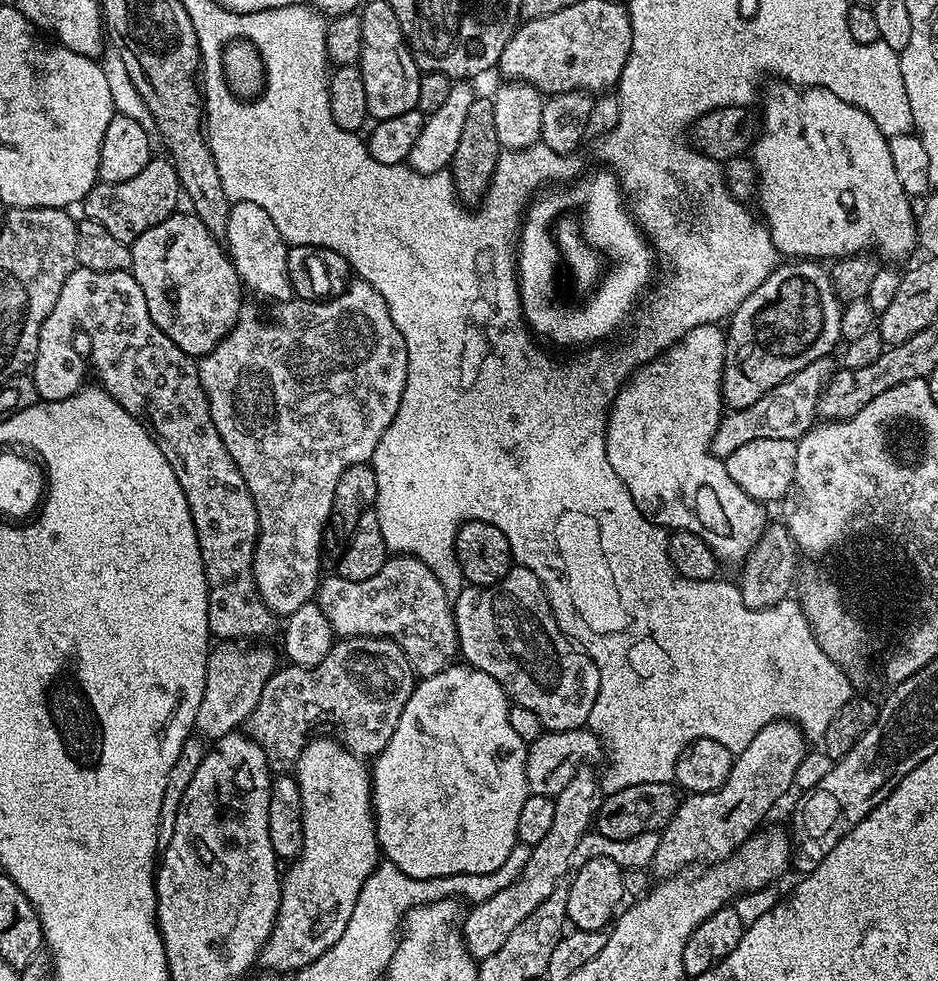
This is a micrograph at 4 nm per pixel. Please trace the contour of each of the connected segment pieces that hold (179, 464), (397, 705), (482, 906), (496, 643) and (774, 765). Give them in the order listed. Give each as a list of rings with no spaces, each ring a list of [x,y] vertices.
[[[78,266],[70,278],[66,278],[62,294],[58,294],[58,302],[54,302],[54,310],[50,310],[38,334],[38,354],[36,363],[30,369],[30,377],[41,401],[72,396],[85,383],[84,360],[72,345],[75,332],[88,336],[92,343],[92,364],[100,375],[99,383],[104,391],[109,392],[131,416],[150,429],[164,452],[166,462],[170,462],[170,470],[174,470],[174,478],[178,478],[178,486],[182,486],[182,494],[186,494],[208,583],[209,633],[220,642],[263,641],[260,639],[271,634],[278,620],[268,609],[252,573],[256,539],[260,533],[258,514],[254,498],[234,458],[230,458],[230,450],[226,450],[226,442],[222,442],[214,426],[214,418],[210,418],[210,406],[200,381],[197,361],[178,350],[178,346],[174,346],[174,342],[170,342],[170,338],[158,330],[154,318],[150,318],[150,310],[146,310],[146,294],[142,294],[142,286],[138,286],[131,271],[99,272]]]
[[[345,636],[332,645],[330,654],[318,662],[316,668],[280,666],[262,686],[262,698],[246,721],[246,735],[264,751],[273,765],[295,765],[302,750],[313,739],[319,728],[337,728],[345,748],[361,758],[375,758],[390,742],[390,734],[402,718],[402,710],[416,689],[417,673],[408,661],[408,655],[393,640],[384,636]]]
[[[595,767],[579,768],[574,778],[566,782],[566,790],[554,797],[554,826],[550,826],[542,842],[531,845],[526,866],[522,866],[514,883],[506,886],[506,890],[498,890],[498,894],[490,898],[473,903],[467,909],[462,931],[464,944],[473,960],[479,962],[493,956],[506,943],[506,938],[510,938],[518,922],[534,914],[534,910],[538,910],[538,906],[542,906],[542,902],[546,902],[546,898],[550,898],[550,894],[561,887],[563,880],[560,879],[569,875],[574,850],[593,827],[598,807],[598,772],[592,768]]]
[[[513,566],[501,581],[484,587],[465,586],[454,600],[456,618],[456,642],[461,657],[471,667],[482,670],[504,687],[512,704],[534,710],[549,732],[574,730],[585,727],[590,710],[598,698],[600,671],[583,648],[569,640],[561,630],[552,613],[548,596],[535,572],[528,568]]]
[[[793,721],[770,722],[766,726],[762,726],[762,730],[758,730],[758,734],[754,734],[754,738],[750,742],[750,746],[746,746],[746,750],[735,753],[730,778],[726,778],[726,782],[722,782],[722,786],[718,786],[718,790],[685,795],[676,808],[675,814],[670,818],[670,822],[660,832],[658,854],[654,854],[651,863],[651,867],[656,868],[657,877],[667,878],[683,873],[687,869],[684,868],[687,864],[697,863],[696,865],[699,865],[701,862],[724,860],[731,852],[741,848],[748,841],[749,836],[765,823],[763,820],[767,818],[768,811],[788,791],[793,791],[798,762],[802,762],[802,758],[806,755],[804,744],[806,745],[806,737]]]

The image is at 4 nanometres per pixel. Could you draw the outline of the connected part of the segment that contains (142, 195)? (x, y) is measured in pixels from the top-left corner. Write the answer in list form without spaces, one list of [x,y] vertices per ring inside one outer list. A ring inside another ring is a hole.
[[[153,158],[134,178],[126,178],[126,182],[97,182],[82,201],[83,215],[94,222],[102,222],[118,242],[131,246],[150,226],[158,226],[166,218],[177,211],[179,200],[182,200],[182,189],[176,168],[171,159]]]

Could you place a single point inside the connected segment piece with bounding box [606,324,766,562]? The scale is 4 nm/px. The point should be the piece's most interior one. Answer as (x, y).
(660, 429)

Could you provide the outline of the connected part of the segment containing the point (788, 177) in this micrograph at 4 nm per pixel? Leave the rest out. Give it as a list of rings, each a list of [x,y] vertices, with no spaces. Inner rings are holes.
[[[776,82],[776,85],[764,96],[764,116],[762,112],[762,123],[759,125],[758,135],[750,148],[750,159],[756,169],[758,181],[758,200],[760,198],[761,212],[759,215],[767,227],[777,253],[784,255],[785,252],[788,255],[785,257],[788,258],[811,258],[817,262],[828,262],[833,258],[854,256],[858,252],[871,250],[881,257],[889,256],[892,259],[889,261],[900,262],[896,260],[910,255],[912,248],[914,252],[917,247],[914,204],[902,190],[902,182],[898,182],[898,173],[894,171],[894,161],[890,158],[888,137],[882,134],[882,130],[878,130],[878,126],[874,122],[874,118],[870,118],[870,114],[866,114],[850,102],[842,102],[842,98],[838,98],[838,94],[830,94],[830,90],[825,88],[801,88],[787,82]]]

